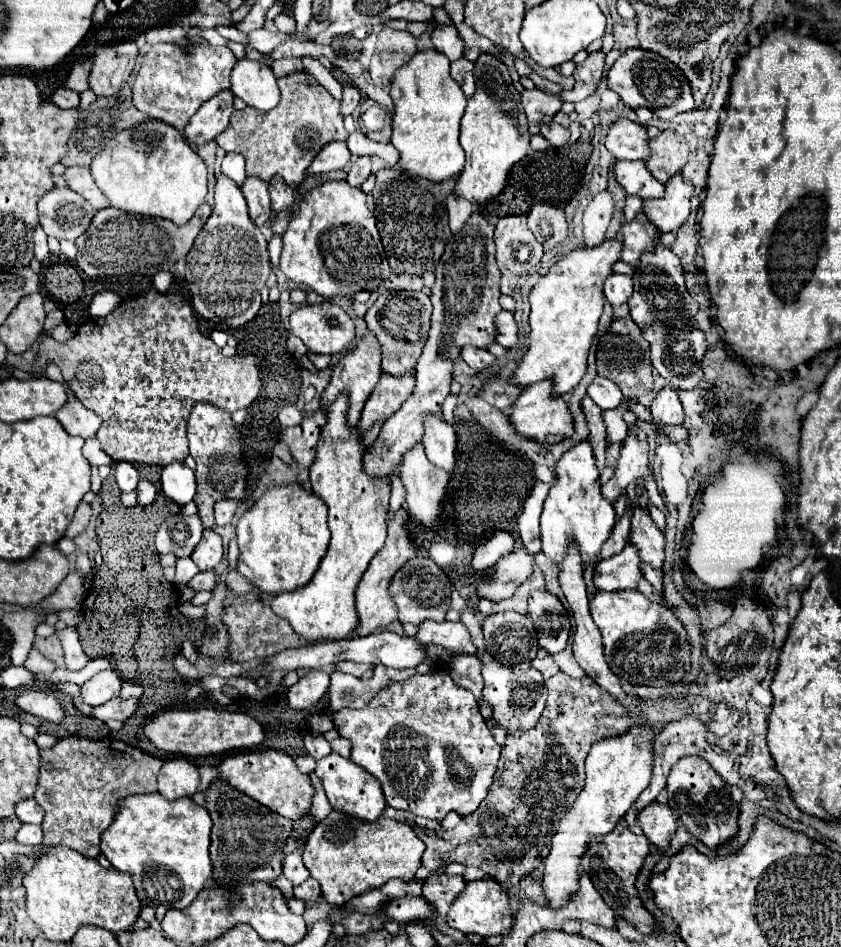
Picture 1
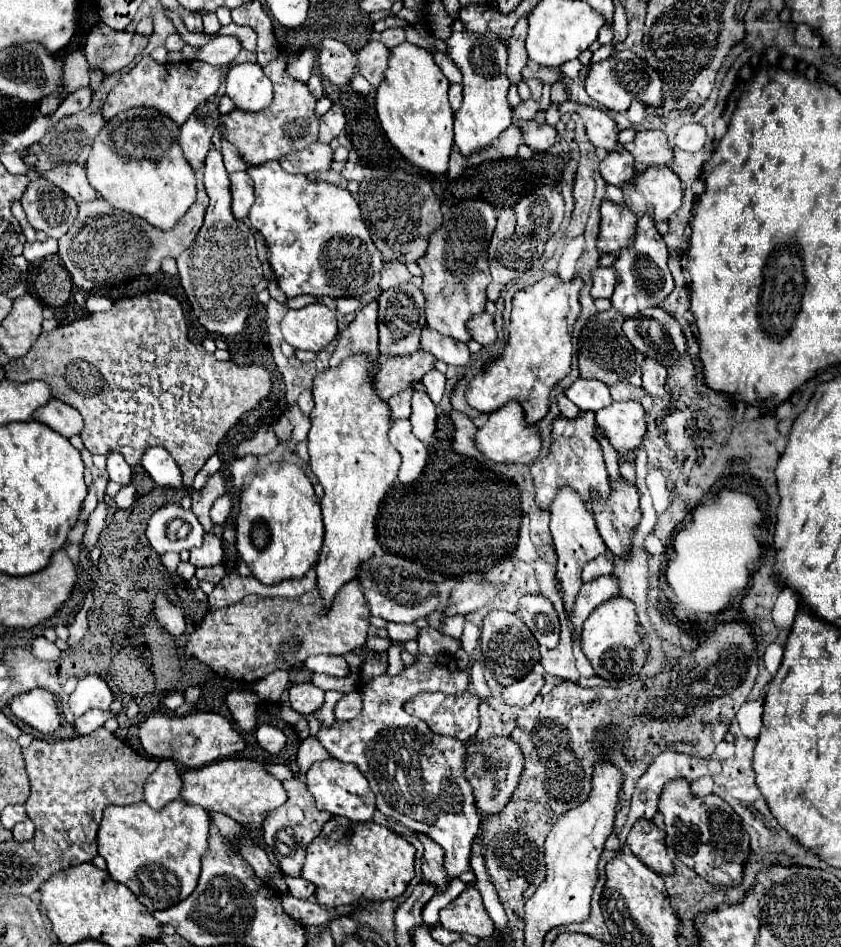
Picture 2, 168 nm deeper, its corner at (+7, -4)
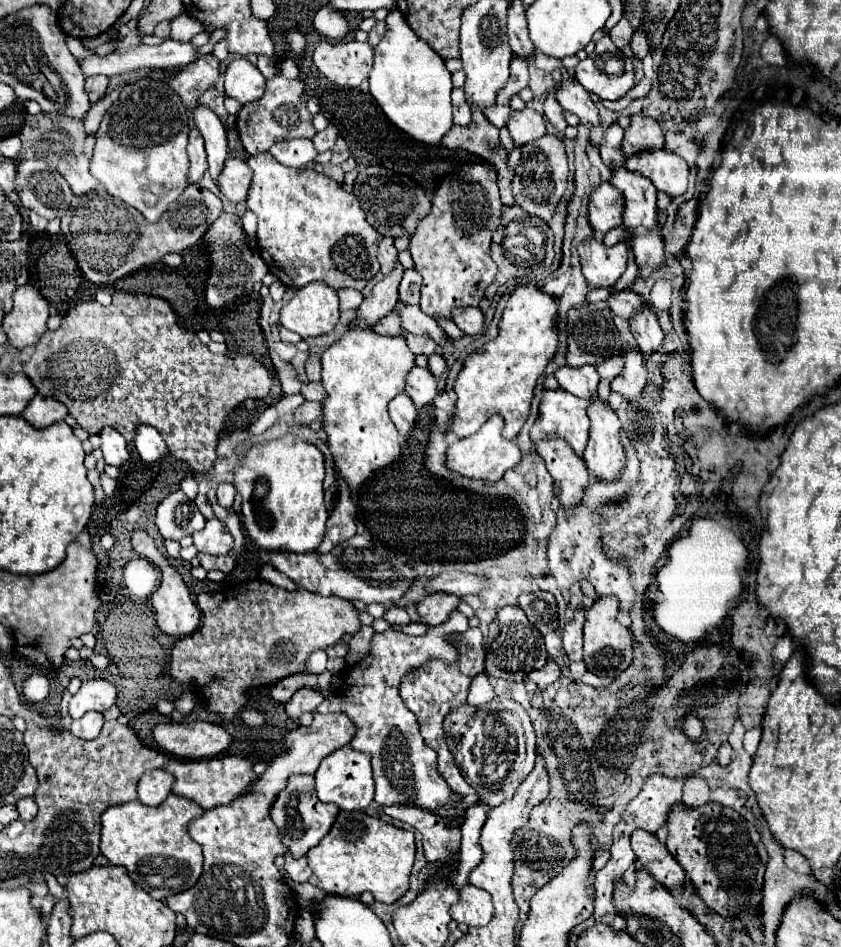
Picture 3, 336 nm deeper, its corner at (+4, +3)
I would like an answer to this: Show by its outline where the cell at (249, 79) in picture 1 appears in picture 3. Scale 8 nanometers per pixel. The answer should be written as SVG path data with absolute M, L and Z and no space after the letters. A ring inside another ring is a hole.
M233 59L225 71L225 93L243 105L259 101L265 93L265 77L249 59Z

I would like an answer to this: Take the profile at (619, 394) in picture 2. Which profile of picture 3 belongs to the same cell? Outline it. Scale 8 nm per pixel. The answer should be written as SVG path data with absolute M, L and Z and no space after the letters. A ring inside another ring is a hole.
M611 357L611 359L603 361L603 365L597 365L595 369L597 369L597 373L599 373L601 379L613 381L613 377L619 375L619 371L623 371L623 365L625 365L625 363L623 363L621 357Z

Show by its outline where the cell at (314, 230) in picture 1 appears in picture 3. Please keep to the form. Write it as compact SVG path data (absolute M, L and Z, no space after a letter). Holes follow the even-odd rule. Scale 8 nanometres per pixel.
M271 153L249 157L247 165L253 171L253 183L245 203L247 209L251 209L259 219L257 243L263 261L269 265L269 271L281 283L295 289L305 287L313 281L321 281L333 289L353 287L363 291L363 287L379 273L379 261L377 261L379 235L367 223L357 197L345 191L337 181L333 181L323 173L317 173L313 169L293 169L281 165Z

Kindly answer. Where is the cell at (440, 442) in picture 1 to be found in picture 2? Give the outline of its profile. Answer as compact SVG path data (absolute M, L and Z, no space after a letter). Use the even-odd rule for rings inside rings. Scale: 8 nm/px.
M414 392L412 396L412 432L428 446L436 444L434 430L436 430L436 406L426 392Z

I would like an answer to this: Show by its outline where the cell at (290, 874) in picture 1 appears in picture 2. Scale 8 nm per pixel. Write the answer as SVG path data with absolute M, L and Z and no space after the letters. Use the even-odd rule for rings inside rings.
M290 778L284 780L282 784L284 790L288 792L288 800L280 808L268 812L264 820L264 840L270 846L272 854L276 854L278 862L282 864L282 872L286 876L300 876L300 868L304 864L304 854L308 844L322 832L324 824L332 818L332 814L322 812L314 806L314 798L300 778Z

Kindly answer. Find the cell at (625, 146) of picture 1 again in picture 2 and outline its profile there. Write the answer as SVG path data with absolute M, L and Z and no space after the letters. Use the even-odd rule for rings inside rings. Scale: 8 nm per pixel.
M572 100L564 102L560 106L560 112L562 114L576 112L582 118L582 122L584 122L588 140L596 148L602 148L606 152L614 150L614 146L618 142L618 128L616 128L614 120L606 116L606 112L602 112L600 108L594 108L594 106L572 102Z

